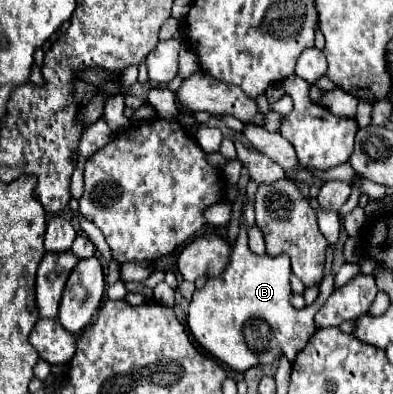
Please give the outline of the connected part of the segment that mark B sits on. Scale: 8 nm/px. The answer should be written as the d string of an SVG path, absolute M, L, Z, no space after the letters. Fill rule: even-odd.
M241 229L235 241L231 263L217 279L209 279L203 289L193 293L187 313L187 325L195 341L205 353L229 367L231 371L247 371L257 365L273 363L279 353L285 353L289 361L305 347L315 327L315 313L319 311L334 290L333 271L325 275L320 284L316 301L305 309L291 305L291 265L289 257L255 255L247 247L247 235Z

